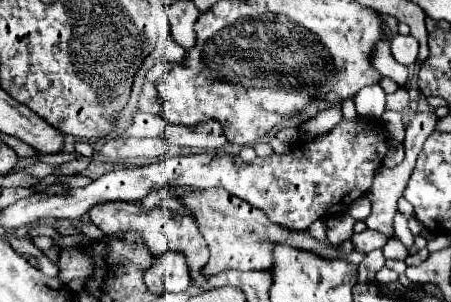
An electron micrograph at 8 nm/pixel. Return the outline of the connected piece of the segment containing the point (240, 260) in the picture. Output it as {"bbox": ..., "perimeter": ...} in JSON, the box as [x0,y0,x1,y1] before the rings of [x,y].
{"bbox":[181,188,343,274],"perimeter":[[[211,188],[211,190],[199,190],[181,196],[183,204],[193,212],[203,238],[207,240],[207,246],[211,250],[211,258],[207,264],[207,274],[219,274],[221,270],[271,270],[273,266],[273,246],[275,244],[287,244],[291,248],[315,252],[323,258],[337,258],[343,256],[337,246],[325,244],[315,240],[307,230],[295,232],[287,230],[279,224],[273,224],[261,210],[255,210],[255,206],[243,202],[241,198],[235,198],[227,194],[225,190]]]}

